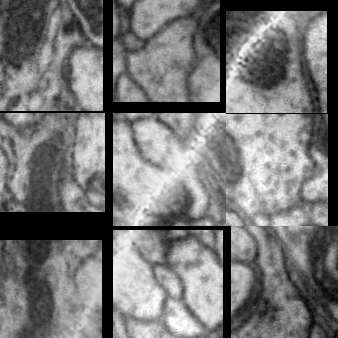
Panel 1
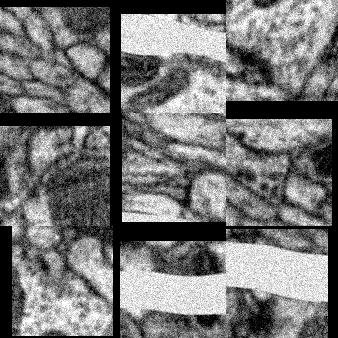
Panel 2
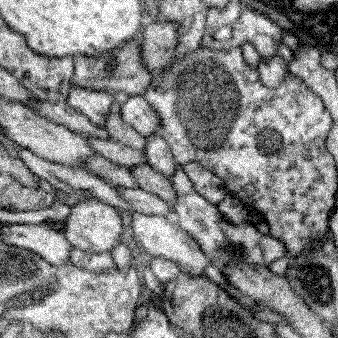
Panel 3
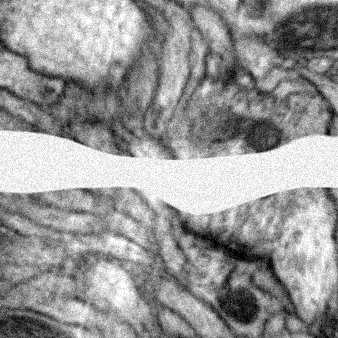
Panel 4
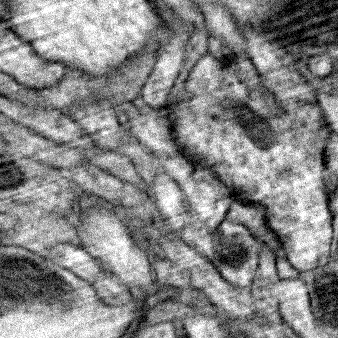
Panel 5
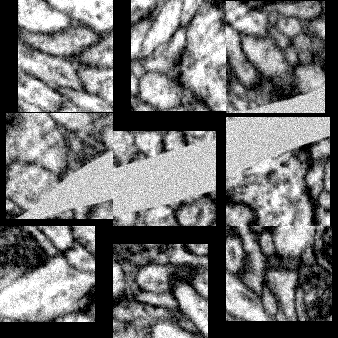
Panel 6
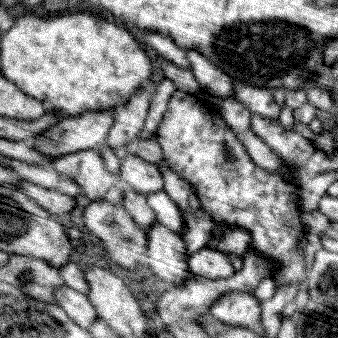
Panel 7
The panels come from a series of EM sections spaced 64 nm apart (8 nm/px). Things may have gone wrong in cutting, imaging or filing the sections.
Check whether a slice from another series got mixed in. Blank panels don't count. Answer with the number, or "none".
1

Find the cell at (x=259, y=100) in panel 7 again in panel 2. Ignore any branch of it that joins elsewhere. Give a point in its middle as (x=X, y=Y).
(x=47, y=236)

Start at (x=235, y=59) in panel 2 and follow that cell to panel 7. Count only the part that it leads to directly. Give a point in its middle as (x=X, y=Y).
(x=206, y=265)

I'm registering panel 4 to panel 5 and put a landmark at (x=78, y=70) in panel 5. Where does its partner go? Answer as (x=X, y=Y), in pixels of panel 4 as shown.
(x=77, y=88)

